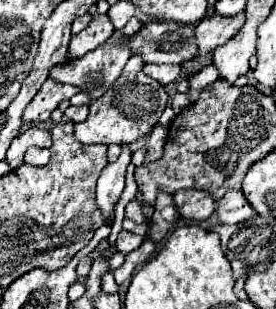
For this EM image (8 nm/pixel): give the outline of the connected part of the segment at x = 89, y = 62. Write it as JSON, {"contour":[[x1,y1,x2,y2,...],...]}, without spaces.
{"contour":[[132,18,122,30,116,30,114,36,110,36,110,40,106,40,106,44,98,46,94,52,86,52,80,58,74,58,74,60,68,60,66,64,54,66,50,70,50,78,56,80,58,84,72,84,72,86,76,86,78,90,82,90,82,92,86,92,90,96,90,102,98,100,108,88,112,88,112,84,122,74,122,68,124,68,126,60,130,58,130,50,124,48,124,46,118,46,116,38,120,38,122,34,134,34,138,28,140,28,140,20]]}

